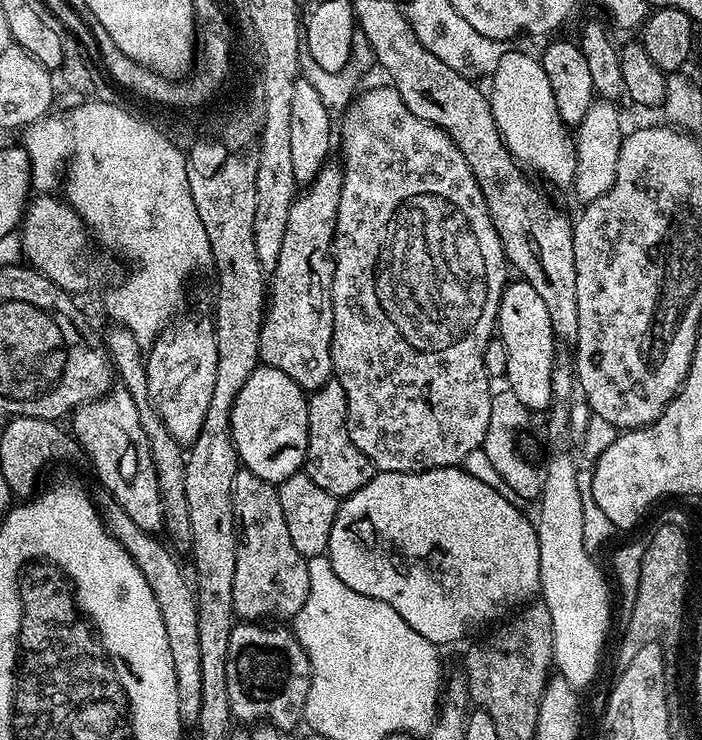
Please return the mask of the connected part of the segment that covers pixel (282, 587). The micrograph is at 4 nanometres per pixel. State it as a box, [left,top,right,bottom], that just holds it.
[232,467,310,622]

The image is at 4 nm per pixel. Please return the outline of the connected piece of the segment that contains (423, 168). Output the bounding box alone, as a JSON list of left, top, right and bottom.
[332,86,510,472]

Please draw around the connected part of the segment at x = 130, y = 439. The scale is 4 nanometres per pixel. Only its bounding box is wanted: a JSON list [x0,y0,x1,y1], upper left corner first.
[71,386,165,533]

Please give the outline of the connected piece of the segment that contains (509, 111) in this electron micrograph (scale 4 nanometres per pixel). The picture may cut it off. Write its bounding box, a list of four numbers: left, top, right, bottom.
[490,50,576,185]

